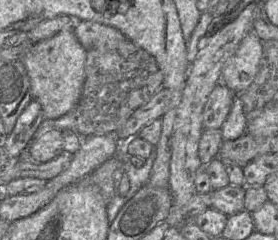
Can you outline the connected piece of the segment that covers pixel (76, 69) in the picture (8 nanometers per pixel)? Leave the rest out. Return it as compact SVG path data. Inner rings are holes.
M73 27L63 29L49 39L34 43L22 59L30 79L31 96L40 103L44 119L59 118L76 107L82 95L85 82L85 61L86 50L75 36Z

